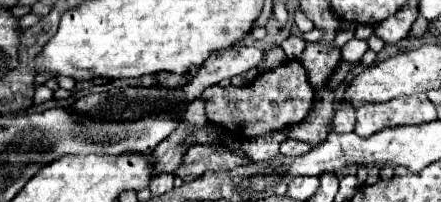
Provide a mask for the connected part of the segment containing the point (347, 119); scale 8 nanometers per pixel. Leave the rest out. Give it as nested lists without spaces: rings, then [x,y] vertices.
[[[343,107],[343,109],[339,109],[337,113],[335,113],[335,121],[333,121],[335,125],[333,125],[333,131],[339,131],[339,133],[343,133],[343,131],[353,131],[355,129],[355,111],[349,107]]]

